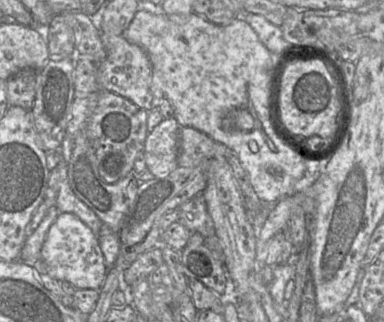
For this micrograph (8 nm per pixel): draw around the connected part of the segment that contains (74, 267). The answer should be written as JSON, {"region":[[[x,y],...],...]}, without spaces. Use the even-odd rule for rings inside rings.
{"region":[[[59,213],[47,232],[41,257],[52,278],[68,281],[77,289],[100,290],[108,272],[97,236],[72,213]]]}

